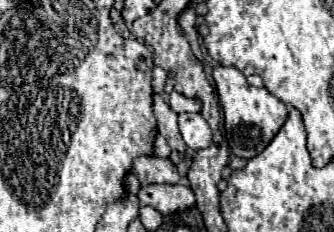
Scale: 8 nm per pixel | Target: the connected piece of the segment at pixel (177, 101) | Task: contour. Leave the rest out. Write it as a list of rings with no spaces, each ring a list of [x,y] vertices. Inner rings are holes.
[[[172,91],[172,93],[168,95],[168,103],[170,103],[170,107],[172,107],[176,113],[200,113],[200,101],[190,99],[190,97],[184,97],[184,95],[178,93],[178,91]]]

